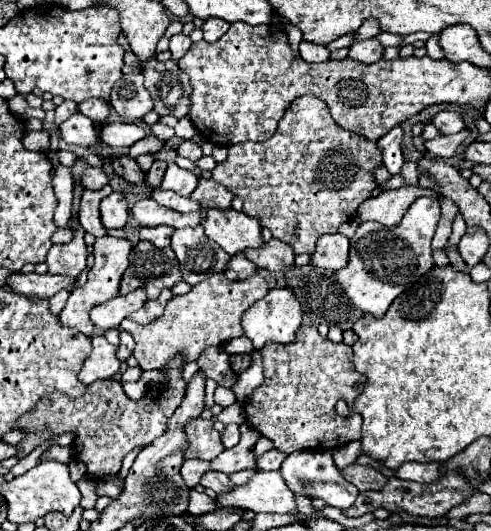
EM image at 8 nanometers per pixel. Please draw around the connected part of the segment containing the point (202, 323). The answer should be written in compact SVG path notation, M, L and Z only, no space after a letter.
M216 274L196 284L188 294L170 298L166 304L166 312L154 322L140 326L126 318L120 326L134 336L136 340L134 358L138 360L142 370L164 368L178 354L182 354L184 362L196 362L206 348L210 346L224 348L224 344L242 336L244 334L240 324L242 314L256 300L264 298L268 290L270 290L268 282L260 274L254 274L246 280L236 280L236 282L224 278L224 274Z

